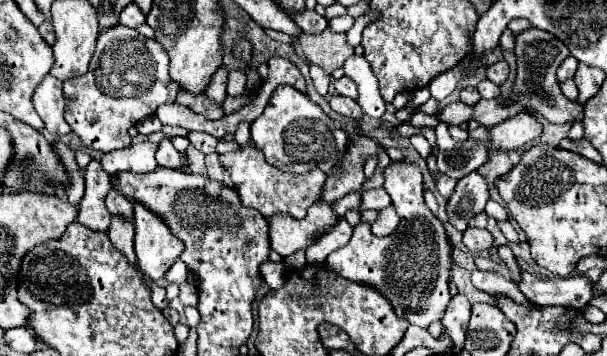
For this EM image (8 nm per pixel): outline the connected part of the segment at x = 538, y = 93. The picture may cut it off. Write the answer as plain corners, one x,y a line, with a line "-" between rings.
537,28
523,30
515,36
515,56
517,56
517,78
515,78
511,94
507,98
499,96
499,98
491,98
491,100
479,100
477,106
465,106
463,102
455,102
455,104
449,104
441,112
441,120
447,124
461,126
463,122
469,122
471,118
477,118
479,124
491,128
507,118
513,118
515,114
519,114
523,110
527,110
527,112
533,110
533,112
541,114
545,120
549,120
551,124
567,124
567,122
573,124
577,120
583,120
583,106
579,102
563,96
557,76
555,76
559,64
569,56
569,50
561,40
557,40
553,34
537,30

